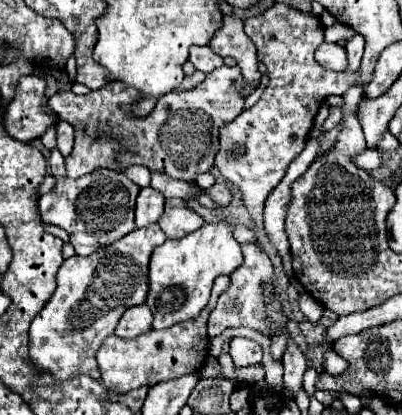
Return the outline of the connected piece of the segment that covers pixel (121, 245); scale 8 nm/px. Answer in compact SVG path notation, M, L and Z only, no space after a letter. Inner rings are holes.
M157 223L133 229L115 243L101 247L89 257L67 259L57 273L57 291L31 323L29 357L39 371L53 373L57 381L87 373L99 379L95 353L103 339L113 333L123 311L143 305L149 295L149 259L157 245L165 241Z

